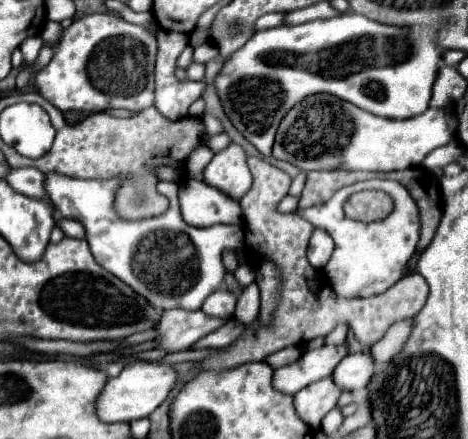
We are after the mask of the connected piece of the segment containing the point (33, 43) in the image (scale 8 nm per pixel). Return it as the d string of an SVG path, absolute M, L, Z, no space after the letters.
M33 36L33 38L27 38L27 40L21 44L21 52L23 52L25 64L33 64L33 62L37 60L41 46L43 46L43 40L41 40L41 36Z

